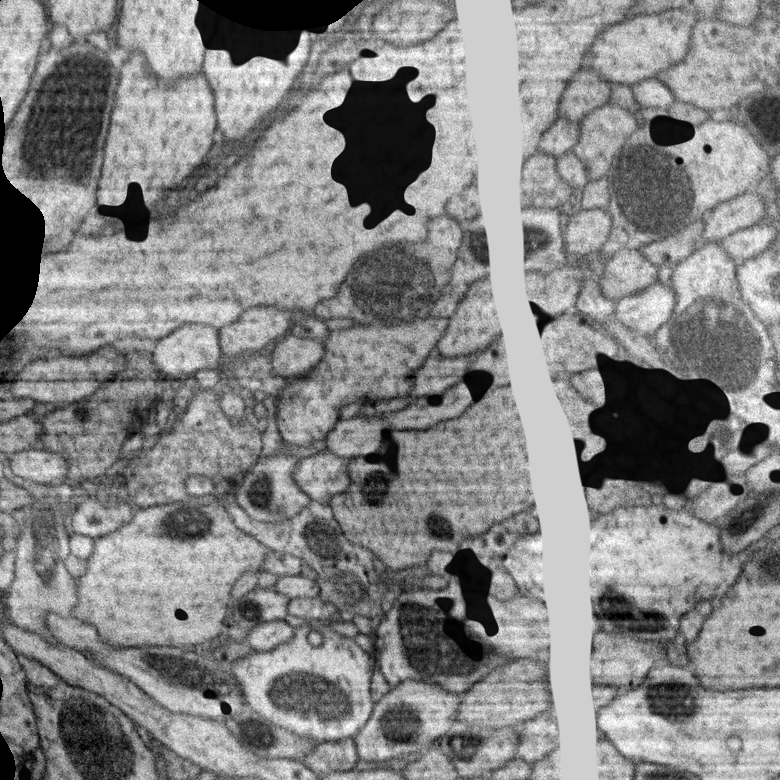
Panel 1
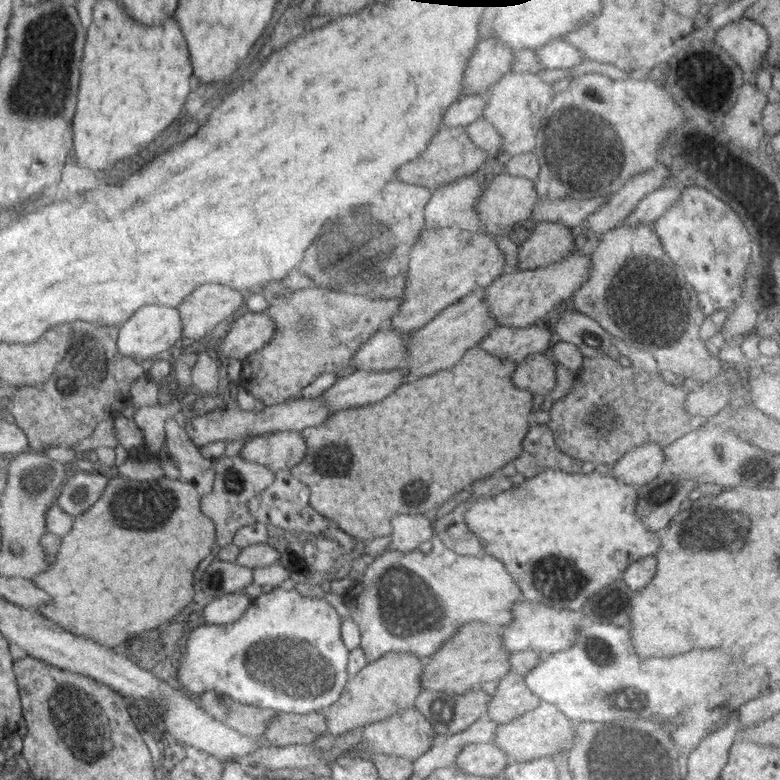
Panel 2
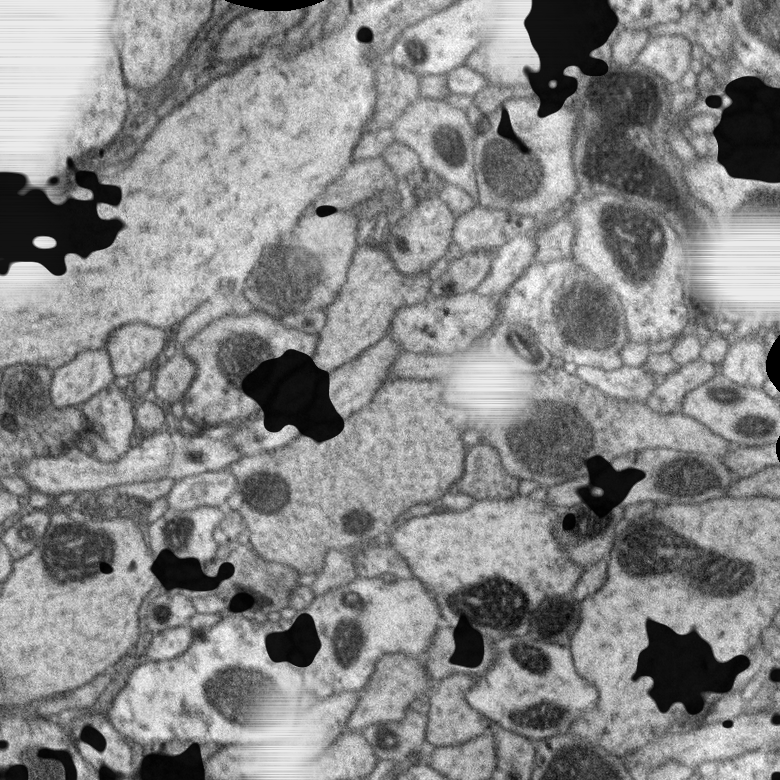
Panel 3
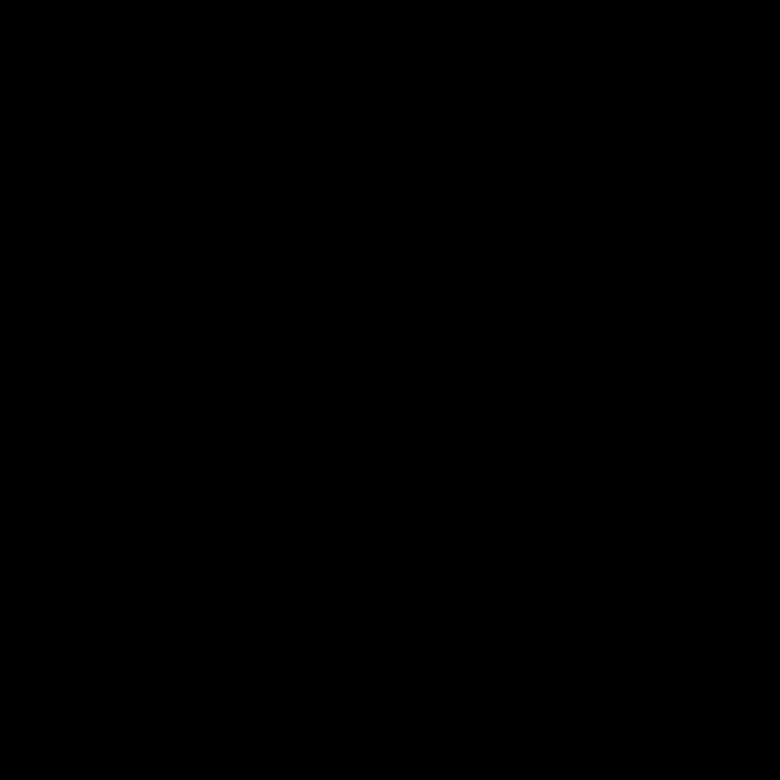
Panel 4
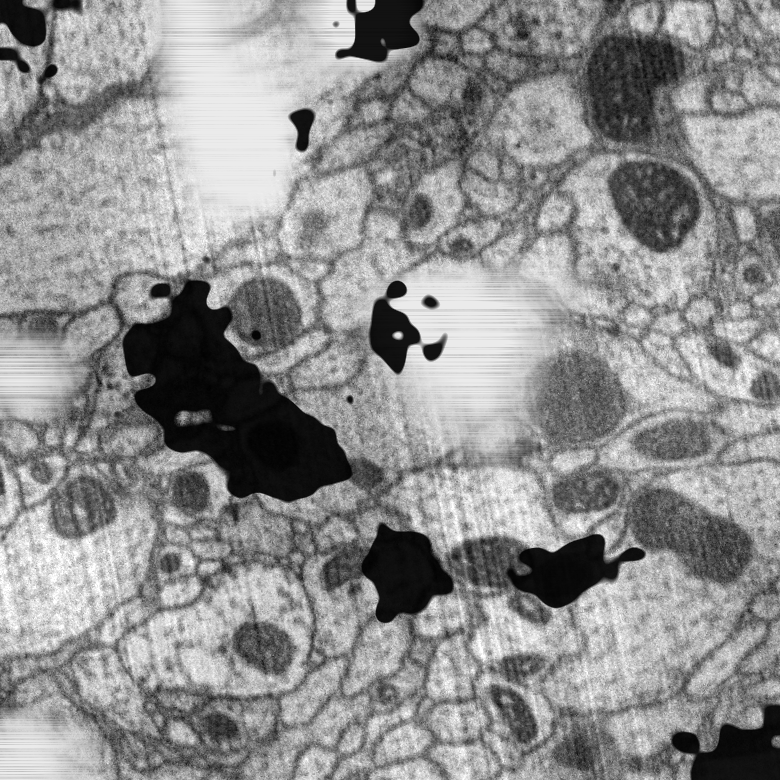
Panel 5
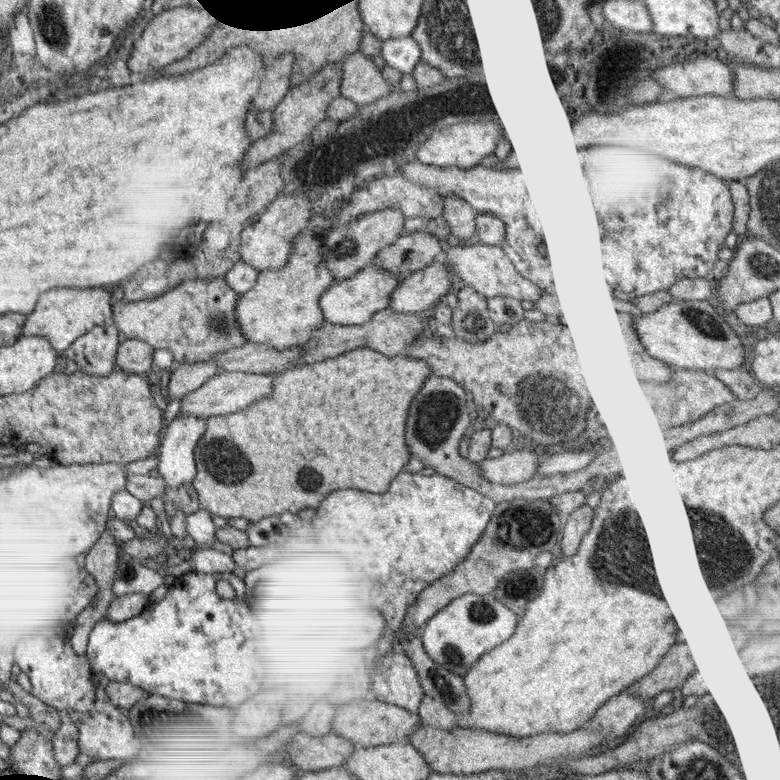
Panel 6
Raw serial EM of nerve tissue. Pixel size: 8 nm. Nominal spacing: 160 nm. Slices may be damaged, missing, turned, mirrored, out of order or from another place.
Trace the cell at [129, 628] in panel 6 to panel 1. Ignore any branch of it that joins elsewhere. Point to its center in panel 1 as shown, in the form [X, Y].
[327, 692]

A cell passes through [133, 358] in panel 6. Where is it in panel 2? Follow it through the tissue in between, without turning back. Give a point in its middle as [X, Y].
[251, 332]

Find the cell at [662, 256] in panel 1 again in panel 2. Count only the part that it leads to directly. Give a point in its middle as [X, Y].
[570, 213]

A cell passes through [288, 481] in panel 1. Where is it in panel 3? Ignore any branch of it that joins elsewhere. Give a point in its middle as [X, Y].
[180, 536]

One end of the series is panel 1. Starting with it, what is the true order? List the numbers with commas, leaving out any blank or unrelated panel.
1, 2, 3, 5, 6

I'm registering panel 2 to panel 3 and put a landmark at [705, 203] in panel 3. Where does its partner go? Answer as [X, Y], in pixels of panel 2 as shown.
[765, 192]

